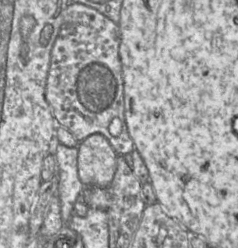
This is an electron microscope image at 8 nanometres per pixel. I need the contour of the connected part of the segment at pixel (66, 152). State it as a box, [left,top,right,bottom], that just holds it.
[51,143,86,223]

